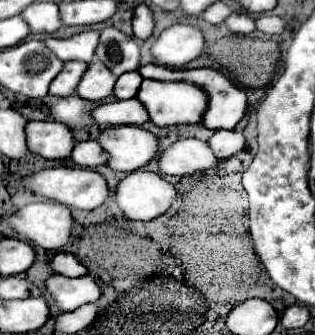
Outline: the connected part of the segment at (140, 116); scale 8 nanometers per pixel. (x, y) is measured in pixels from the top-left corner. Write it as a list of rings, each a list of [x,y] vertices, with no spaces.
[[[137,98],[101,104],[97,110],[93,110],[93,118],[101,126],[121,126],[121,124],[141,126],[149,122],[147,108],[143,108],[143,104]]]

